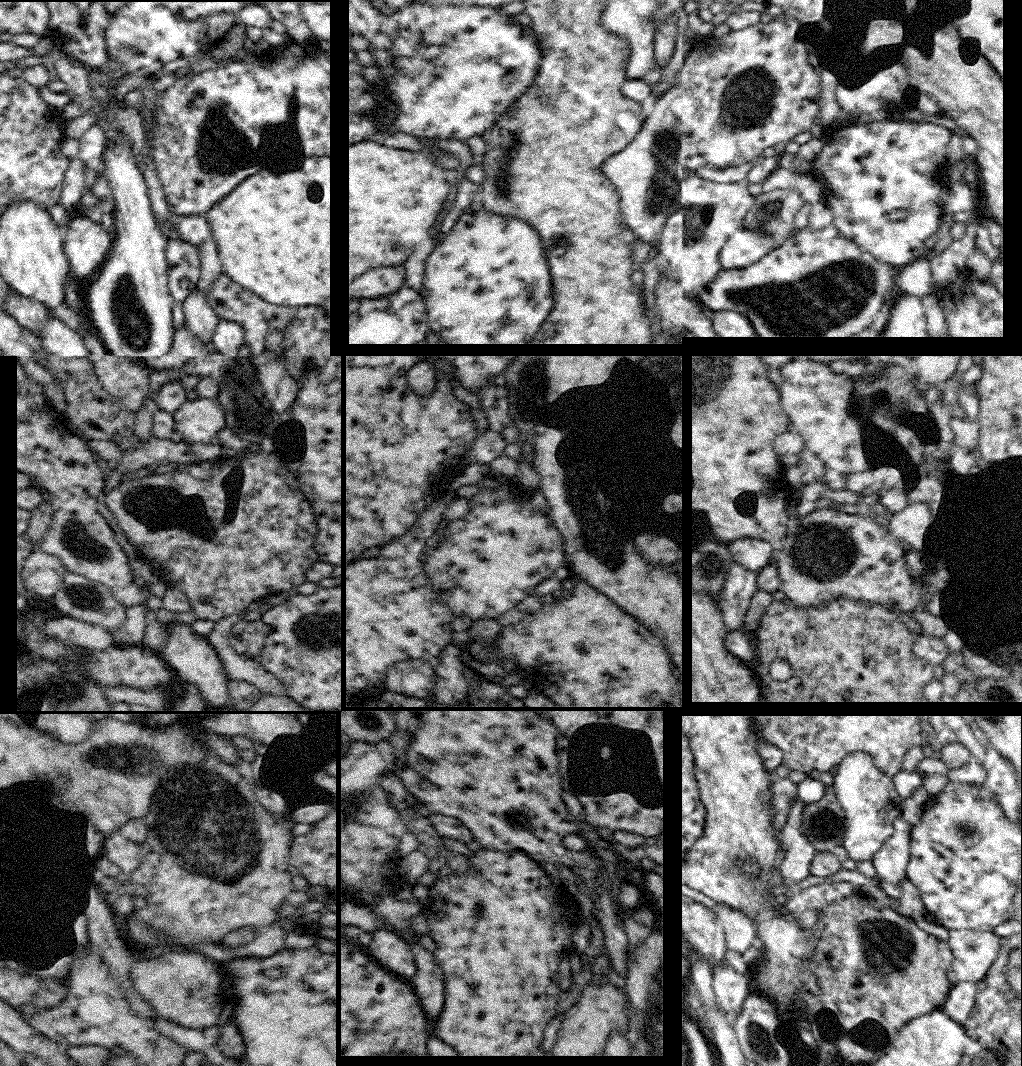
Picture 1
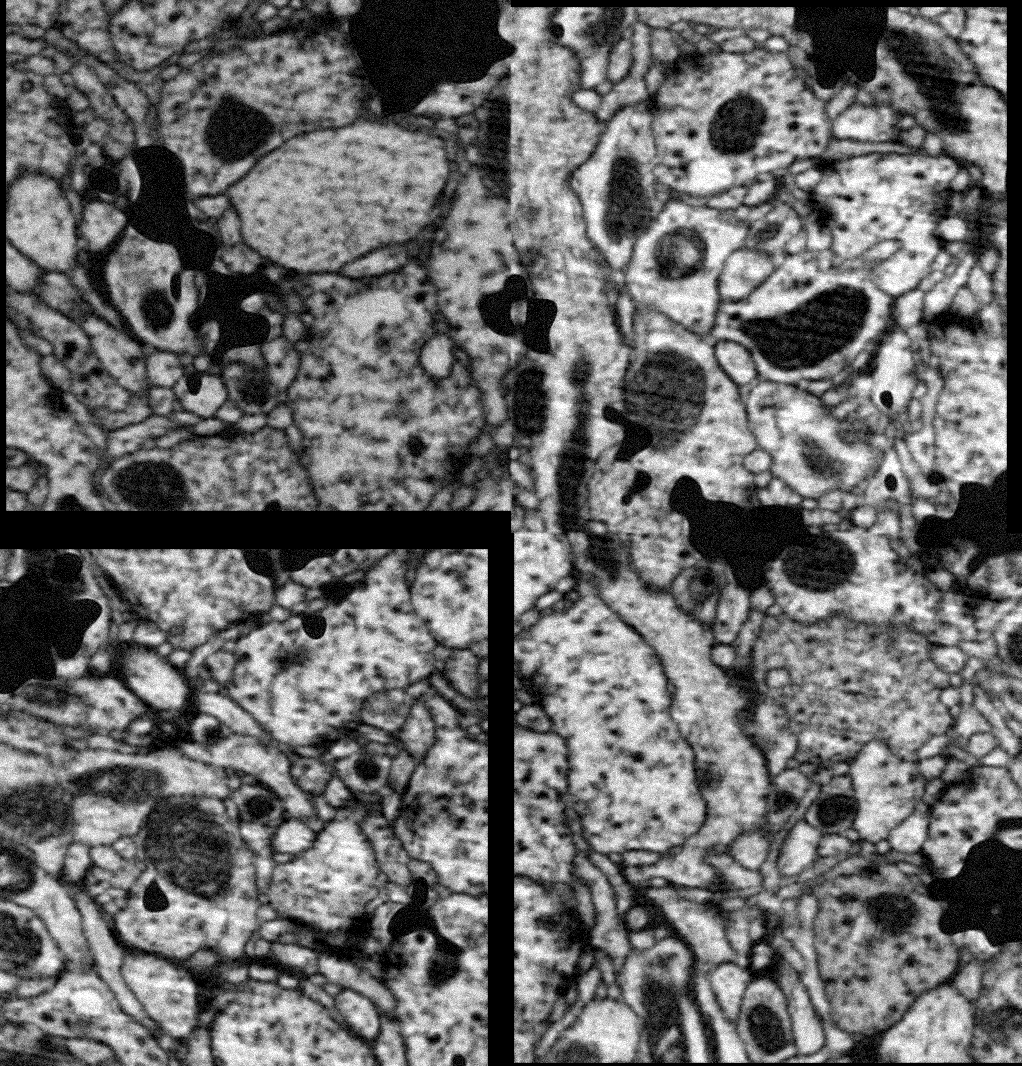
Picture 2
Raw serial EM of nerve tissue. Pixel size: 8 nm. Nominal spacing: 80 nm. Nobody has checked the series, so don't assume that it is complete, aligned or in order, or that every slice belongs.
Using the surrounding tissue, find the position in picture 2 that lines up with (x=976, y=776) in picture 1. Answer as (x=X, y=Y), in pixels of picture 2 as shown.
(x=1001, y=757)

